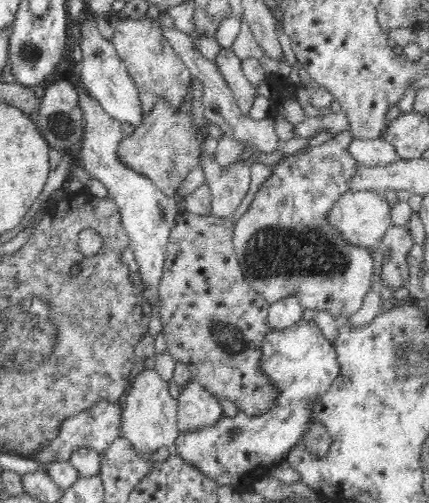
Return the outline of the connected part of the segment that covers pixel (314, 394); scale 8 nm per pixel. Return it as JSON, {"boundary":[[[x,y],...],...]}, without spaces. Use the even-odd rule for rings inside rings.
{"boundary":[[[301,320],[296,325],[282,331],[269,330],[262,340],[262,358],[260,358],[260,369],[271,384],[279,389],[279,396],[272,408],[268,408],[260,416],[246,416],[238,409],[235,417],[222,416],[214,426],[206,426],[192,432],[179,432],[178,438],[172,449],[178,453],[182,460],[194,465],[202,475],[214,479],[218,486],[248,486],[266,475],[265,471],[285,460],[285,455],[290,448],[304,438],[309,430],[310,406],[312,402],[318,401],[332,387],[340,374],[340,365],[336,358],[334,344],[330,343],[314,322]]]}

